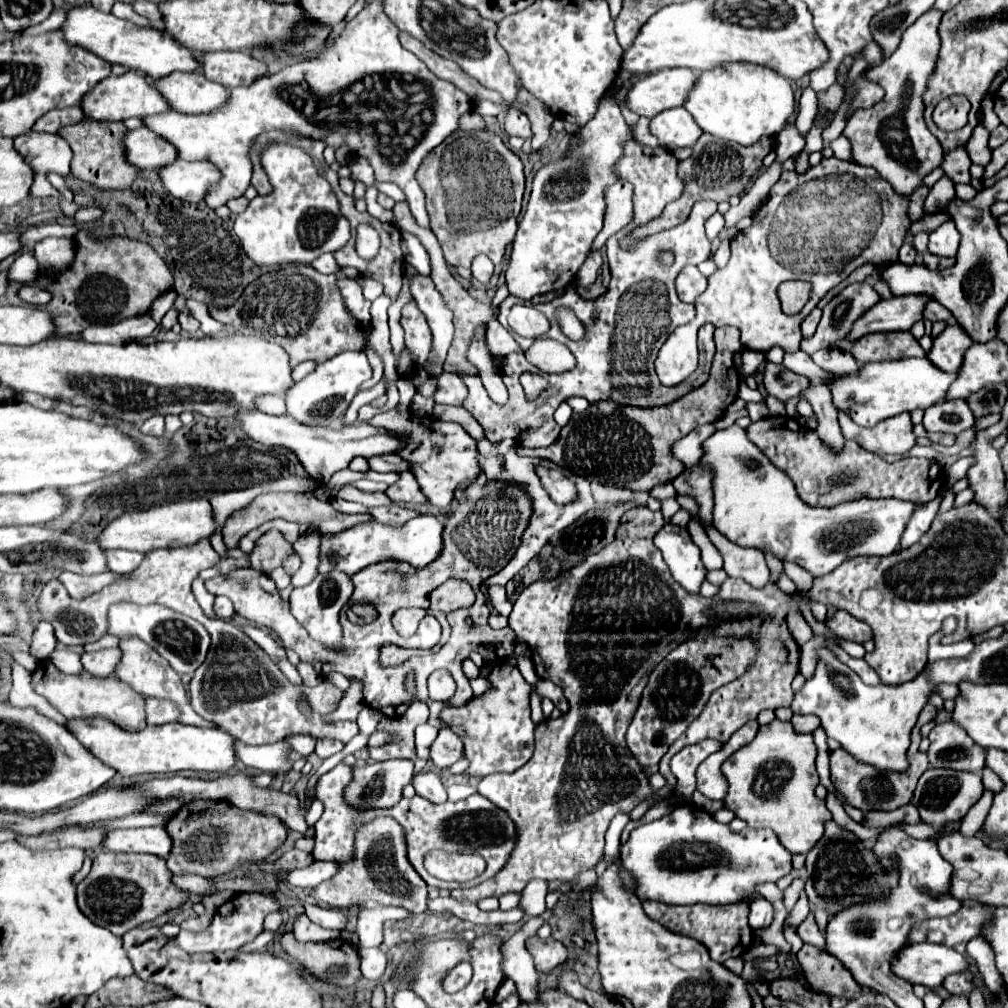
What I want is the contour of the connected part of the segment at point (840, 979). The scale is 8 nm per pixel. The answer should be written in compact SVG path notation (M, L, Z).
M804 944L796 958L806 974L808 984L814 990L846 998L852 998L856 992L860 992L860 986L852 978L852 974L826 950L820 950L812 944Z

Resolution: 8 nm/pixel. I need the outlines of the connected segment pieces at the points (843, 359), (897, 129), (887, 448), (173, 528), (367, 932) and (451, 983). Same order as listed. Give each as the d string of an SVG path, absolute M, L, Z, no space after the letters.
M826 348L826 350L818 350L810 356L820 368L832 372L832 374L856 374L860 370L860 364L856 362L856 358L848 352L848 350L840 350L840 348Z
M934 8L928 10L904 32L902 42L892 56L876 66L868 66L864 76L884 88L884 98L868 110L856 110L842 132L852 144L854 162L876 168L878 174L902 196L912 194L922 184L924 176L942 164L944 150L922 118L922 94L926 92L926 82L934 72L940 50L940 18L942 12Z
M842 410L838 412L838 422L846 440L856 440L860 446L866 446L866 450L876 454L904 454L916 444L910 414L898 414L878 422L872 428L864 428L854 424L852 418Z
M194 498L194 500L168 502L162 506L138 510L138 512L126 512L106 526L106 530L98 536L98 544L106 550L124 548L124 550L148 554L158 548L178 548L178 546L194 544L202 538L210 538L216 530L218 526L214 522L212 504L206 498Z
M366 902L364 910L358 916L358 938L362 946L380 946L382 942L382 924L384 920L396 918L404 920L410 912L402 908L384 908L376 902Z
M460 964L444 980L444 990L446 992L458 992L458 990L462 990L470 982L470 978L472 978L470 964Z

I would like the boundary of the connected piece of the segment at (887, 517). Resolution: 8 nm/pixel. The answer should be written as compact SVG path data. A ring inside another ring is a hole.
M730 426L726 430L716 430L704 444L704 458L702 462L710 462L716 476L714 476L714 528L722 532L730 542L740 544L740 546L752 546L758 550L772 550L772 554L780 560L792 560L806 568L812 576L822 576L832 572L838 564L842 564L850 556L888 556L892 554L898 544L900 536L906 528L906 522L910 520L912 510L916 504L896 500L896 498L886 498L886 500L872 500L872 498L860 498L852 502L838 504L834 508L816 508L808 506L798 498L796 486L786 476L786 472L774 468L770 458L754 446L746 430L740 426ZM744 458L756 458L760 460L760 466L756 470L748 470L744 466Z

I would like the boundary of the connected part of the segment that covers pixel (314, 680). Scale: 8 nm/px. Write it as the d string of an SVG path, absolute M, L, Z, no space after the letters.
M300 662L298 664L298 674L302 676L302 682L306 684L306 686L316 686L322 678L318 676L318 672L310 666L310 664L306 664L306 662Z

